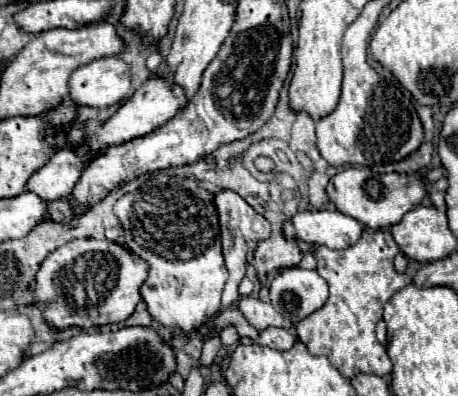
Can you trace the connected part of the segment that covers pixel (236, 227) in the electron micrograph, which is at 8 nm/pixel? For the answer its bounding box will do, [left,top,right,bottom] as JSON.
[213,189,271,309]

